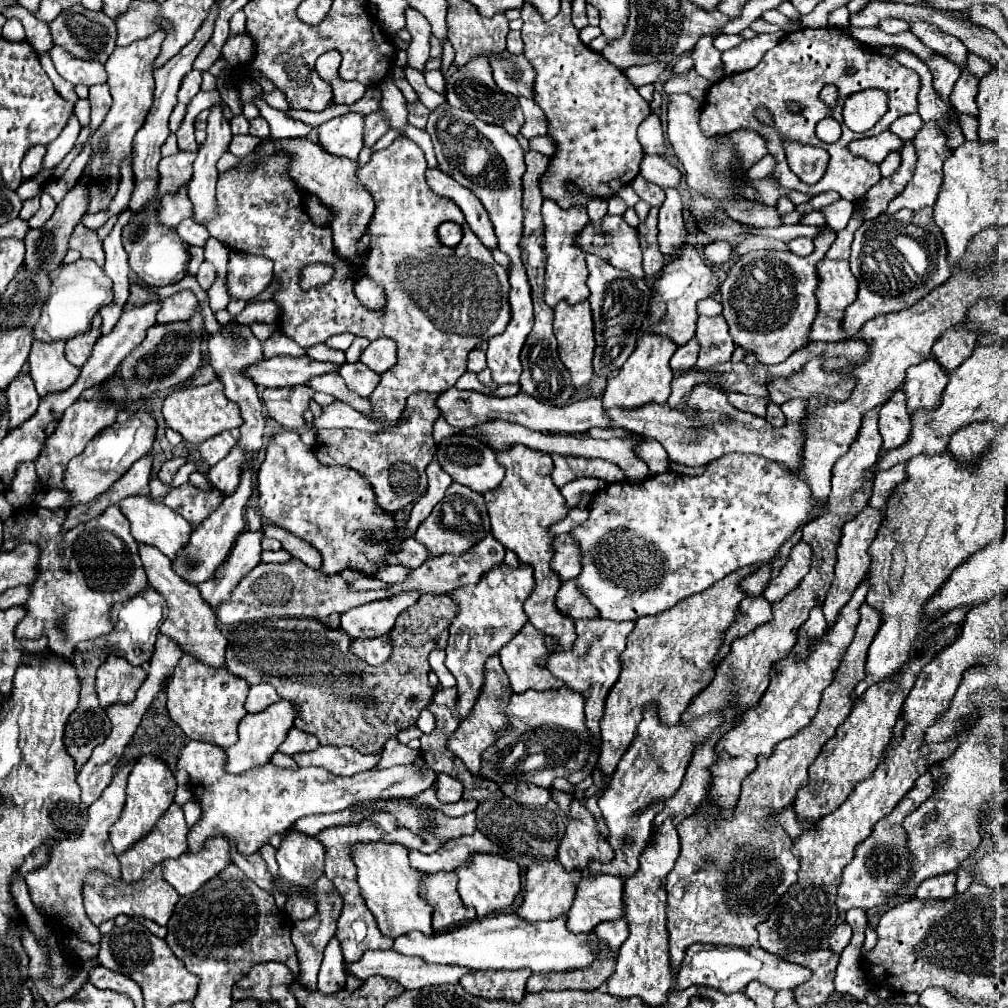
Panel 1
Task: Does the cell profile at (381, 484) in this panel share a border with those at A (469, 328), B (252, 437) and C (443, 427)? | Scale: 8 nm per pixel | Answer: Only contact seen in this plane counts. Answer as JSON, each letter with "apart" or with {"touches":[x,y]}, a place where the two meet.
{"A":{"touches":[415,392]},"B":"apart","C":{"touches":[432,431]}}

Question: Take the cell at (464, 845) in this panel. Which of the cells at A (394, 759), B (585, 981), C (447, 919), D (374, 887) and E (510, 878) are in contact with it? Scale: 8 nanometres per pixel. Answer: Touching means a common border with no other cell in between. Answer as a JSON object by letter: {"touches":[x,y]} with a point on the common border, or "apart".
{"A":"apart","B":"apart","C":{"touches":[440,870]},"D":{"touches":[413,866]},"E":{"touches":[479,854]}}

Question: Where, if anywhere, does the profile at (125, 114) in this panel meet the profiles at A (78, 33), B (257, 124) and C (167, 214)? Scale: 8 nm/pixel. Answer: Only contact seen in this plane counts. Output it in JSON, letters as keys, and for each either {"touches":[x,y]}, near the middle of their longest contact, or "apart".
{"A":{"touches":[110,55]},"B":"apart","C":"apart"}

